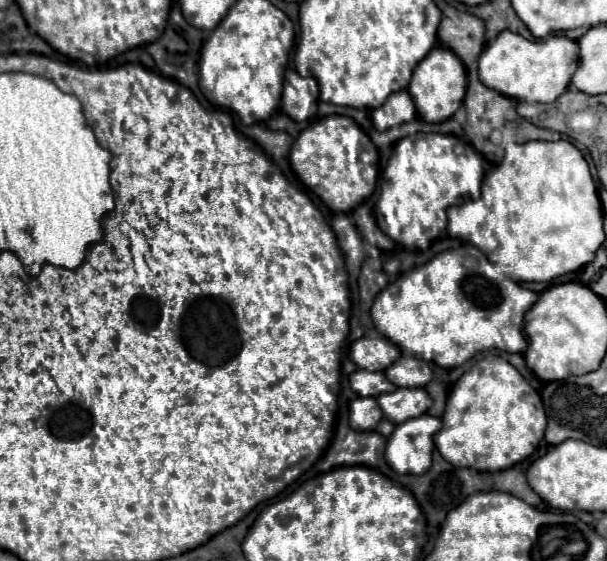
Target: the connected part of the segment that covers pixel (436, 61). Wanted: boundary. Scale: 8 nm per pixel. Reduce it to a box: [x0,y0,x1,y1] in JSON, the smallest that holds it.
[408,46,466,122]

